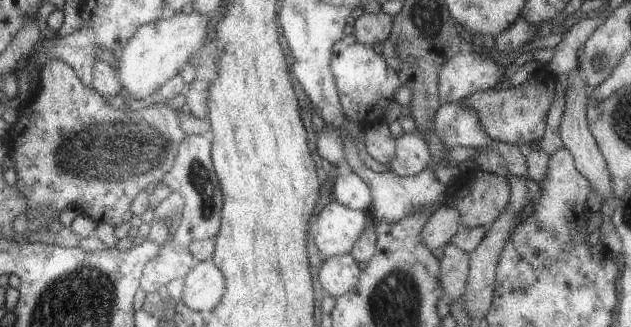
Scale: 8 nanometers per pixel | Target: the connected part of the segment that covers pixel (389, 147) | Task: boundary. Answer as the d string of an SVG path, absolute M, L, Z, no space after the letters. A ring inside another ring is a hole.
M378 122L364 132L364 150L374 162L388 166L396 150L396 140L390 136L388 124Z

